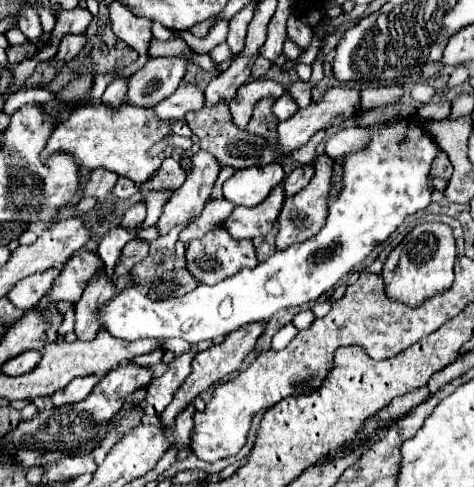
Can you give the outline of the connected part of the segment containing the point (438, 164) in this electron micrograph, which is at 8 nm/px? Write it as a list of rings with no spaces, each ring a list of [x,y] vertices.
[[[439,156],[435,162],[433,162],[433,168],[429,172],[429,180],[435,180],[435,178],[441,178],[441,180],[449,180],[451,178],[451,172],[453,172],[453,166],[451,162],[447,160],[447,156]]]

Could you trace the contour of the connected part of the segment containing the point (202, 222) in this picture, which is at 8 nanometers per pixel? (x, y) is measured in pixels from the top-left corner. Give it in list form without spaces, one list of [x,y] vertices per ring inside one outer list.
[[[209,200],[205,204],[205,210],[187,226],[181,230],[179,240],[181,242],[191,242],[193,238],[203,238],[207,232],[221,228],[225,224],[225,218],[233,212],[233,204],[227,200]]]

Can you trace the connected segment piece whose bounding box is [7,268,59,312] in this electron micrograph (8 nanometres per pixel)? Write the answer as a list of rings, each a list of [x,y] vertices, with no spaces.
[[[53,268],[53,270],[45,270],[41,274],[33,274],[21,282],[17,282],[17,286],[7,294],[7,298],[23,312],[31,310],[53,286],[55,278],[57,278],[59,270]]]

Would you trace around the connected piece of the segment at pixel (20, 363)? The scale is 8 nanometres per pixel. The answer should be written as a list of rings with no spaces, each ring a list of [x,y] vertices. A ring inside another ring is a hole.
[[[29,350],[29,352],[21,352],[19,356],[7,360],[3,366],[1,366],[1,372],[7,374],[7,376],[21,376],[21,374],[27,374],[31,372],[37,362],[41,360],[41,354],[37,350]]]

